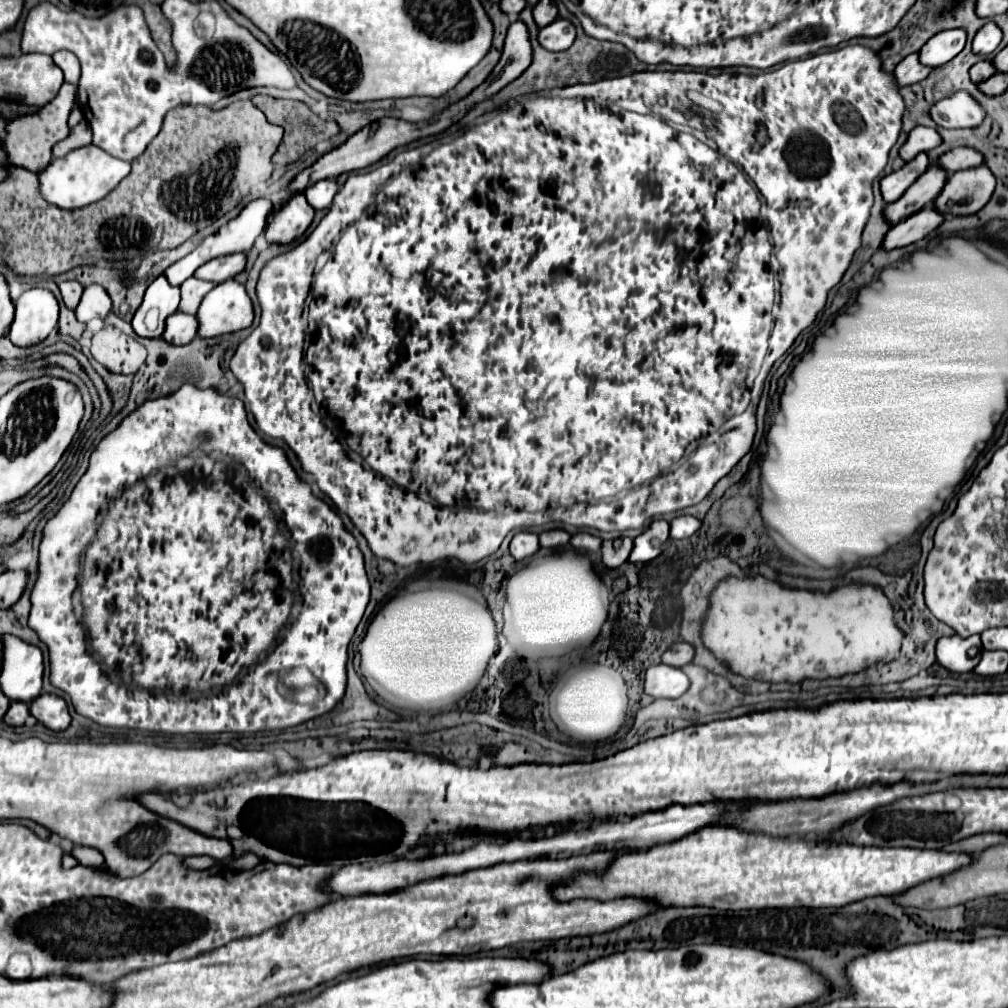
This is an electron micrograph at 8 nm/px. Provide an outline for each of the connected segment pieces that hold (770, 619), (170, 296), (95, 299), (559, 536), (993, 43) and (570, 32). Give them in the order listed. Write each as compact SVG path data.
M729 578L721 582L713 596L711 608L703 622L703 642L735 674L767 682L799 682L803 678L831 678L859 672L873 662L889 662L901 648L901 630L893 622L889 600L875 586L843 586L829 594L787 590L781 584L757 578Z
M159 276L147 288L143 304L133 316L133 330L137 332L137 336L145 338L161 336L165 330L167 316L177 312L177 306L179 306L179 288L171 286L165 276Z
M89 284L83 290L81 302L75 310L79 322L89 322L91 318L105 318L111 312L111 298L103 286Z
M549 530L539 534L539 542L543 548L561 548L565 544L569 544L571 536L565 530Z
M987 22L973 40L973 52L975 54L991 54L1001 44L1001 38L1003 38L1003 32L999 30L999 26L995 22Z
M557 18L555 22L551 22L549 26L539 30L541 46L545 46L547 50L553 50L553 52L567 50L575 42L575 38L577 38L577 30L565 18Z

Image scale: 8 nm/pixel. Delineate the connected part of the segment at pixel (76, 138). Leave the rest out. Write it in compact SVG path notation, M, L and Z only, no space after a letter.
M81 120L81 122L71 130L71 134L69 134L65 140L61 140L61 142L57 142L57 144L53 146L53 156L55 156L55 158L61 158L61 156L65 156L67 152L71 152L71 150L75 150L75 148L81 148L81 146L91 144L91 140L93 140L93 132L91 132L87 120Z

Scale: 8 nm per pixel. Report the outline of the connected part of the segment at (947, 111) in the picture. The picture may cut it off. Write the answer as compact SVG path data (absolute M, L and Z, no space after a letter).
M967 90L943 98L931 110L931 118L943 128L977 128L985 116L985 108Z

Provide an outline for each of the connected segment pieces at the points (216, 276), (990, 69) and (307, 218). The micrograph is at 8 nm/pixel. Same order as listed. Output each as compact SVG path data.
M243 252L237 254L229 254L225 258L215 258L213 262L207 262L205 266L201 266L201 270L197 270L197 278L201 280L209 280L209 282L225 282L229 278L235 278L239 272L243 272L247 262L247 256Z
M985 60L985 62L977 62L969 72L971 72L971 80L973 80L975 84L981 84L981 82L985 82L987 78L991 78L997 70L995 70L995 66L993 66L989 60Z
M301 192L293 194L279 210L273 210L267 218L265 240L269 244L291 244L313 222L313 208L307 204Z

